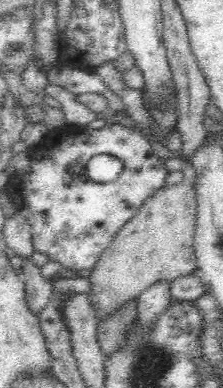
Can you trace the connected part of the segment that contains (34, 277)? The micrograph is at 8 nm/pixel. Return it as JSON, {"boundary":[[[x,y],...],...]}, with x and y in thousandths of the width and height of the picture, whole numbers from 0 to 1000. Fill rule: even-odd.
{"boundary":[[[103,662],[94,696],[117,745],[117,776],[130,799],[170,814],[170,804],[215,781],[233,765],[242,742],[224,716],[184,709],[184,688],[161,686],[139,662]]]}

